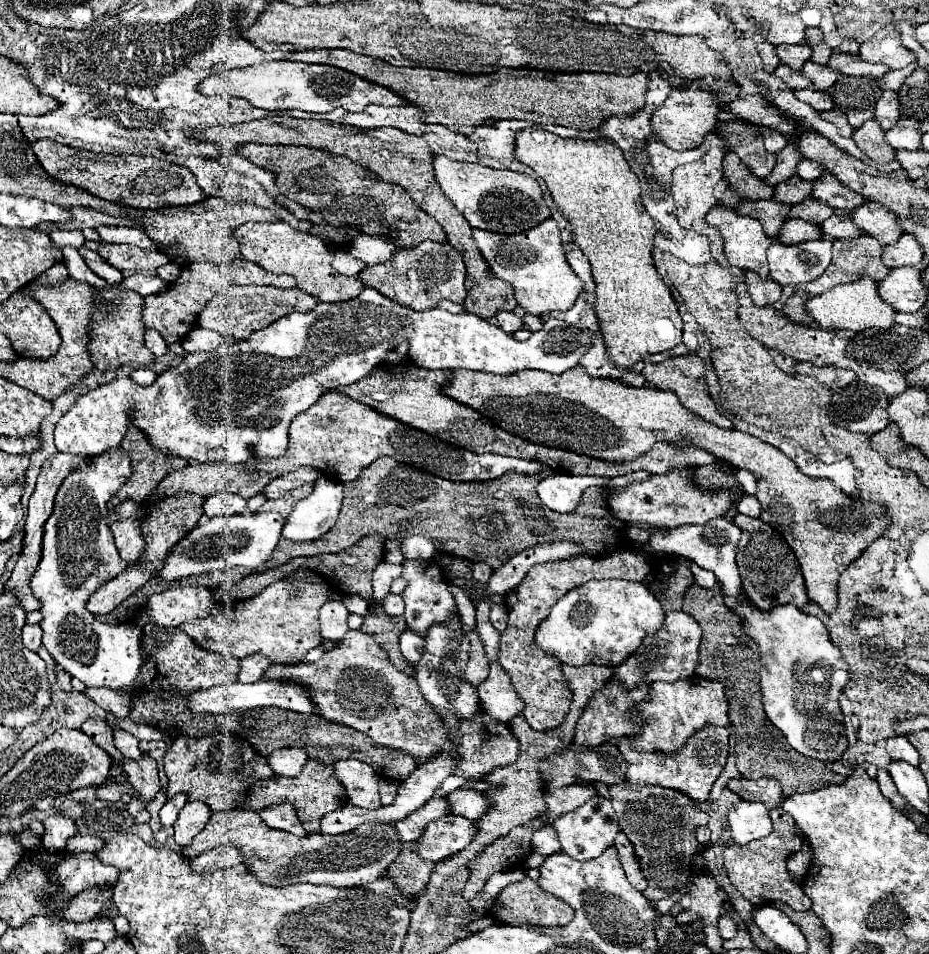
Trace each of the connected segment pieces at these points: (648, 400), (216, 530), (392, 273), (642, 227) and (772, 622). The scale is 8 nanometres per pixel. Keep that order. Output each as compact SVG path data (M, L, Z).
M576 365L560 375L546 371L492 375L484 371L454 369L452 379L442 387L442 393L476 409L500 429L526 441L570 449L604 461L632 461L646 453L656 441L668 441L666 435L690 435L690 441L696 447L714 453L716 459L754 473L758 479L756 497L762 503L760 519L784 535L802 567L810 601L820 605L826 615L832 615L838 607L840 573L890 527L886 507L862 503L860 499L844 495L842 489L836 489L828 479L804 477L780 449L774 449L748 433L716 427L688 411L672 391L630 387L614 379L590 377Z
M254 513L254 515L230 515L230 517L212 517L198 523L184 539L180 539L174 549L166 555L162 569L154 577L172 583L188 575L198 575L206 571L222 571L230 567L256 569L266 563L280 541L284 519L274 513Z
M422 241L412 249L400 249L392 261L368 265L362 273L358 273L358 279L366 287L376 289L388 299L404 307L410 307L414 311L432 309L440 299L464 303L466 299L464 277L466 277L466 267L462 261L462 253L452 249L452 245L438 241Z
M524 129L516 135L518 161L532 167L548 185L556 207L574 225L574 241L592 263L596 281L596 315L604 333L610 359L616 367L628 369L648 353L660 353L682 341L682 319L678 305L652 259L654 221L640 201L640 181L626 163L622 151L612 141L580 141L562 139L546 129Z
M726 601L726 605L744 617L744 629L760 645L760 691L766 717L784 733L790 747L802 755L818 761L840 759L848 741L838 695L850 679L850 669L842 653L832 645L824 623L794 605L776 605L770 611L760 611L754 603Z

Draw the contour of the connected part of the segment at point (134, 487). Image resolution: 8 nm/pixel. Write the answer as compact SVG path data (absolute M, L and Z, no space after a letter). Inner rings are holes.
M130 427L126 437L120 445L132 461L132 477L128 483L114 495L114 501L108 503L108 509L116 509L122 501L134 501L140 503L146 495L152 493L152 489L166 477L170 471L178 471L186 467L188 463L180 457L164 455L158 449L154 449L148 439L138 431L136 427Z

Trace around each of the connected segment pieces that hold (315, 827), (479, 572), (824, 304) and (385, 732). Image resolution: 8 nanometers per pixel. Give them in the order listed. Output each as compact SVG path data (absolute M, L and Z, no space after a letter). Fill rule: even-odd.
M308 759L308 763L304 765L302 773L298 777L272 777L272 779L258 779L242 799L236 799L236 807L244 809L244 811L256 811L260 813L266 805L272 803L290 803L296 809L296 815L302 823L302 827L306 829L306 833L318 833L320 831L320 819L346 805L348 797L344 791L344 785L334 777L334 765L322 765L320 761Z
M474 563L472 573L474 573L474 579L472 581L476 581L476 585L486 585L486 581L490 581L492 569L486 563Z
M866 277L854 283L840 283L822 295L810 297L806 301L806 311L824 329L850 329L850 331L864 331L870 327L890 329L894 325L894 315L896 315L892 305L882 301L882 297L878 295L878 283Z
M348 629L348 633L340 639L338 647L334 647L332 651L326 651L324 657L316 663L310 663L310 665L272 665L264 673L264 677L272 677L272 679L292 679L294 677L296 681L304 683L310 689L310 695L312 695L320 715L324 715L330 721L348 725L356 731L370 735L378 745L406 751L418 763L424 763L428 757L436 755L440 749L452 749L452 745L446 737L444 723L436 717L430 703L426 703L426 699L420 695L416 679L406 673L400 673L390 663L386 651L370 635L366 635L362 631Z

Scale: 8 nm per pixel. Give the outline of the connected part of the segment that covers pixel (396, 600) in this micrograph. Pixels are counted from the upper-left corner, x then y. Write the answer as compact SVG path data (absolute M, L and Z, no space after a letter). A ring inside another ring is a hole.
M388 593L388 597L382 601L382 607L388 615L404 615L404 599L402 595Z

